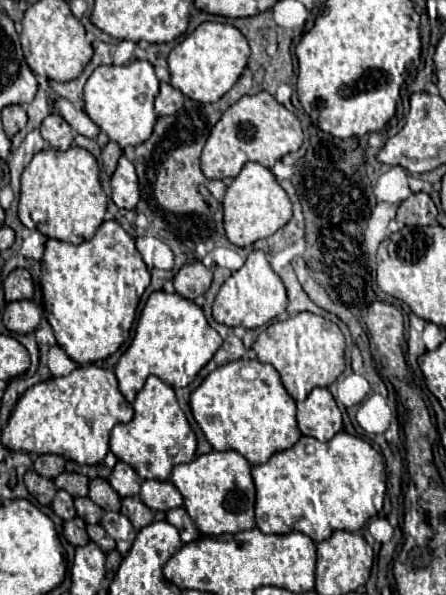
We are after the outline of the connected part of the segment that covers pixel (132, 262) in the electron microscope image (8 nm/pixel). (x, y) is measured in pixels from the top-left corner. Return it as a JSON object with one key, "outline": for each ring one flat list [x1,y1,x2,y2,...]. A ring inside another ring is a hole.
{"outline":[[110,220,98,228,92,240,78,246,48,240,40,264,44,308,48,308,56,342,78,364,92,364,114,354,130,336,138,302,150,284,150,270,136,250,134,238]]}

